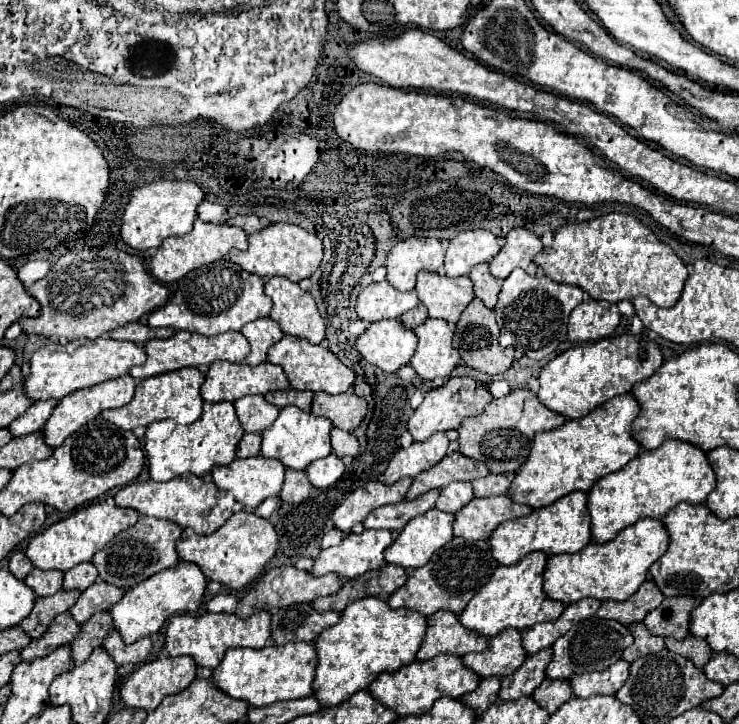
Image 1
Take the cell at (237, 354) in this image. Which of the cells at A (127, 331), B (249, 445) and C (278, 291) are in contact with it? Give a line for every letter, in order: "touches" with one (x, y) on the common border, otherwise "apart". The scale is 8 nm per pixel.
A: touches (159, 338)
B: apart
C: apart

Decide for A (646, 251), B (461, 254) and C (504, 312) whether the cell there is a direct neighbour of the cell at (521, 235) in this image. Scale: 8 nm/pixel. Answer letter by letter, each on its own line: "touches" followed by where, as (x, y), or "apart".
A: touches (536, 255)
B: touches (495, 255)
C: touches (523, 271)

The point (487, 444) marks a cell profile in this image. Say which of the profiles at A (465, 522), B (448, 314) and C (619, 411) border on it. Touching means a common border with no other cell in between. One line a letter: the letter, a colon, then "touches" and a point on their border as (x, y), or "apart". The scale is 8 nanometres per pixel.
A: apart
B: apart
C: touches (533, 441)

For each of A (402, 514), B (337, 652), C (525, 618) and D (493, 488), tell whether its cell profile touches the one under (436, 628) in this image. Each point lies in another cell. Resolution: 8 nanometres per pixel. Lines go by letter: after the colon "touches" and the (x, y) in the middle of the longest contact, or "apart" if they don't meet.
A: apart
B: touches (423, 638)
C: touches (471, 629)
D: apart

